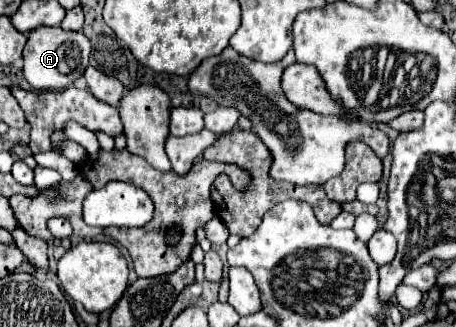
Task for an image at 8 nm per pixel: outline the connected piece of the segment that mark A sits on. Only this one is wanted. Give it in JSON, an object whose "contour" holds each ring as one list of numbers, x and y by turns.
{"contour":[[60,26,34,28,24,46,24,78,34,90,62,90,84,74,90,58,90,40,82,32,64,32]]}

